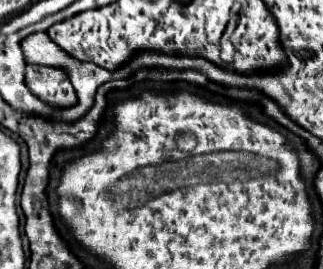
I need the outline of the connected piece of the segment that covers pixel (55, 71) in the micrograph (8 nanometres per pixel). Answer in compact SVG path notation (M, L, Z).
M27 64L25 83L40 100L50 106L66 108L76 104L76 92L72 88L68 74L58 68Z

